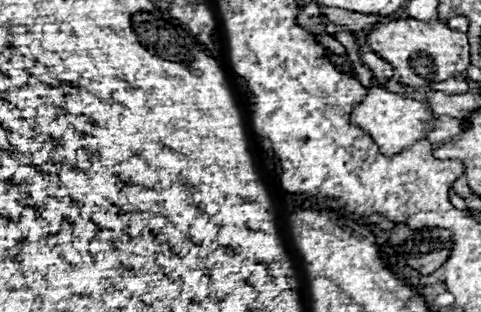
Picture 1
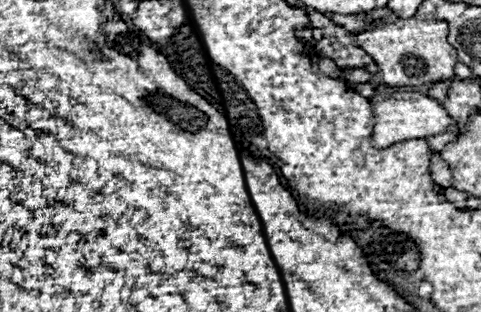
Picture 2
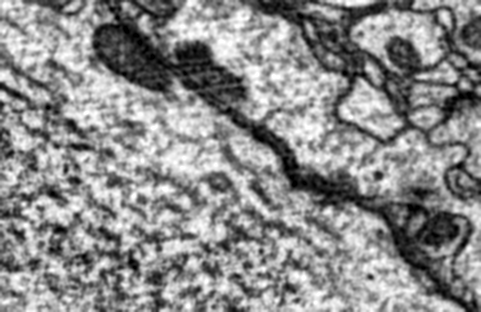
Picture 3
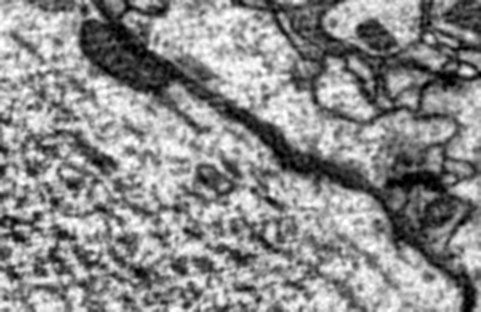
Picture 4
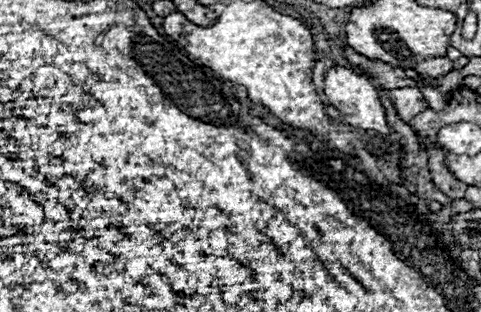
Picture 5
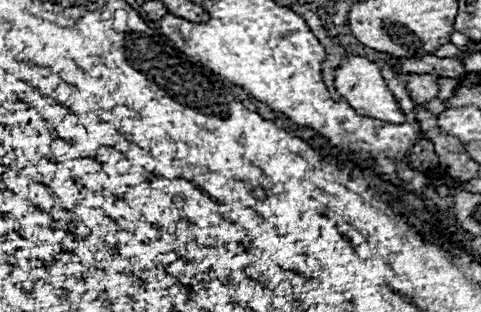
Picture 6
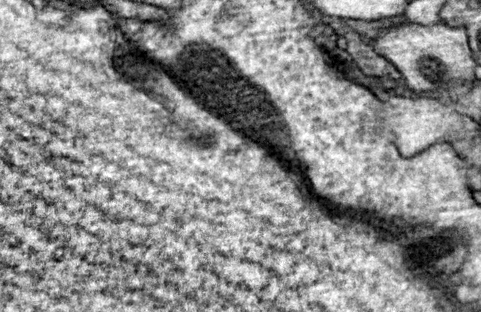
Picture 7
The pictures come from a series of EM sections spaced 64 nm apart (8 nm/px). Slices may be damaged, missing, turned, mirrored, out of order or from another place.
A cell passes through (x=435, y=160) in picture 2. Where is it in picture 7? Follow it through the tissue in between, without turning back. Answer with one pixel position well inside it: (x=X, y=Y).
(x=475, y=175)

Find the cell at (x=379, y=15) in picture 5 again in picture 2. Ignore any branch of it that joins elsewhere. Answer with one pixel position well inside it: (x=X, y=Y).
(x=411, y=54)

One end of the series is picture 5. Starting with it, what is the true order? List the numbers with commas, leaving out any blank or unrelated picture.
5, 6, 4, 3, 1, 7, 2

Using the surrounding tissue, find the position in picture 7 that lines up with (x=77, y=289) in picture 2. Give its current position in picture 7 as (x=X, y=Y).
(x=95, y=311)

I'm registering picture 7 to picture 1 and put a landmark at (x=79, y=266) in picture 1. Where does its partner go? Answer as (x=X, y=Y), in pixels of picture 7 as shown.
(x=78, y=305)

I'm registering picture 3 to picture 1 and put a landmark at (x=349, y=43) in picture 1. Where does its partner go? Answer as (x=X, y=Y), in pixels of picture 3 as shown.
(x=338, y=39)

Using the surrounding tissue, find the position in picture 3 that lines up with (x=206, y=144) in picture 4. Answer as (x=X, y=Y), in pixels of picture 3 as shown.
(x=221, y=152)

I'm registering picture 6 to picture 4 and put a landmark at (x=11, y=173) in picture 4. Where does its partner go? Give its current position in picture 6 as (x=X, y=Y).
(x=47, y=179)

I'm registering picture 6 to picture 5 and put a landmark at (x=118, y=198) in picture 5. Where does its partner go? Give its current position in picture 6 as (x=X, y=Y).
(x=130, y=202)

